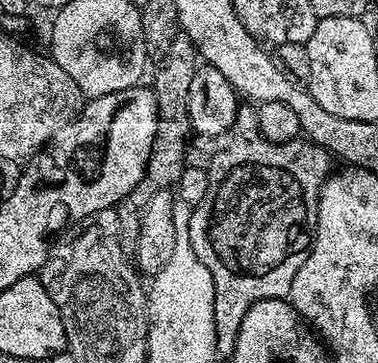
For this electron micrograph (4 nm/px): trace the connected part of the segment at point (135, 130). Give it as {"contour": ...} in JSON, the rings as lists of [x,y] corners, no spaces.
{"contour":[[[144,86],[93,98],[82,112],[84,123],[112,123],[112,155],[108,155],[108,167],[104,167],[104,199],[113,199],[117,205],[132,192],[138,181],[142,181],[160,131],[156,92],[151,86]]]}

